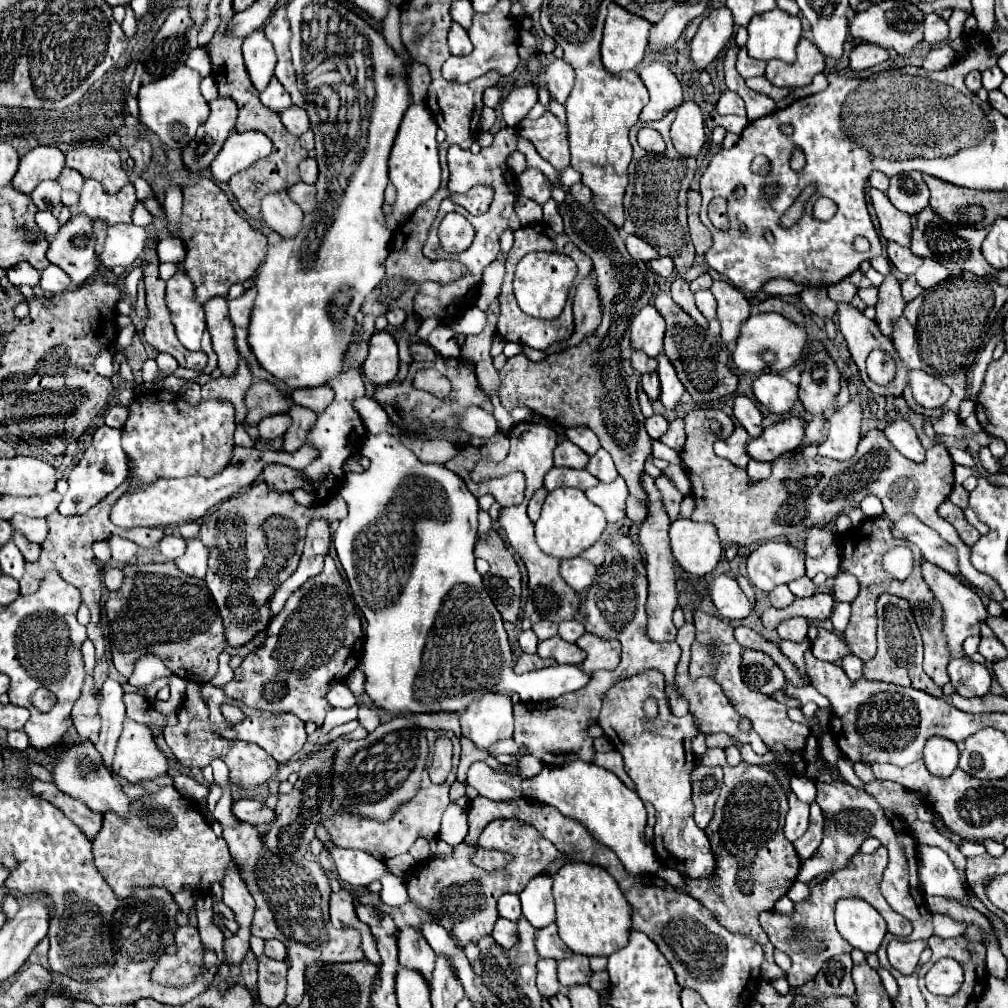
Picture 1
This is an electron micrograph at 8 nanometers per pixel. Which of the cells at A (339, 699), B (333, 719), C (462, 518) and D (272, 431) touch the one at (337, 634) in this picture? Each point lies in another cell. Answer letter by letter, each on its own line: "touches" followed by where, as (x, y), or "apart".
A: touches (328, 690)
B: touches (325, 716)
C: touches (362, 647)
D: apart

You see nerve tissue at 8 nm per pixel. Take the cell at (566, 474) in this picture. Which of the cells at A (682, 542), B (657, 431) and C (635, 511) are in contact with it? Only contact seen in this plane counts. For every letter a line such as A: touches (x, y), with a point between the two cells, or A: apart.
A: apart
B: apart
C: apart

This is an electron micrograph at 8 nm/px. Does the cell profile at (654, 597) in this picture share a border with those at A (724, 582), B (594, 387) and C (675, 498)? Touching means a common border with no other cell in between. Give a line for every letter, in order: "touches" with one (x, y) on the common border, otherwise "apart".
A: apart
B: touches (642, 487)
C: touches (662, 501)

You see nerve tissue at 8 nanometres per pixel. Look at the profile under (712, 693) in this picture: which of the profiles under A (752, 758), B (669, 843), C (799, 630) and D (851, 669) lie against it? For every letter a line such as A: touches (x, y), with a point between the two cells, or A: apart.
A: touches (754, 750)
B: touches (694, 722)
C: apart
D: apart

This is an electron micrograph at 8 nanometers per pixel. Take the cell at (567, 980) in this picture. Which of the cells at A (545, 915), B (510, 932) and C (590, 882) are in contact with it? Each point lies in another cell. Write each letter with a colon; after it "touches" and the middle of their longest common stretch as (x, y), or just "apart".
A: apart
B: apart
C: touches (582, 954)

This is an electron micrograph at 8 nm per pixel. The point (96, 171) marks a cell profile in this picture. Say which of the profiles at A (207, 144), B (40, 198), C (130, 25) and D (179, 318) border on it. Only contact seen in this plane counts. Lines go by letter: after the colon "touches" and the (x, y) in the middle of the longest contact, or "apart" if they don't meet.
A: apart
B: apart
C: apart
D: apart

